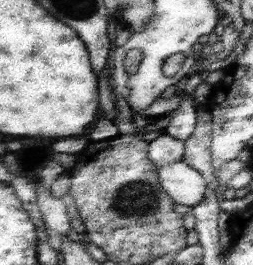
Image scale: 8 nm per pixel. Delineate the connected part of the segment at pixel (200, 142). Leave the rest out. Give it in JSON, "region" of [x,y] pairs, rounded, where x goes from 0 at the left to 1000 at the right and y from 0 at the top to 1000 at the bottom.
{"region":[[[818,392],[779,408],[783,468],[759,513],[731,528],[731,592],[723,608],[751,626],[794,645],[810,660],[818,702],[862,687],[862,702],[885,691],[850,664],[850,634],[838,619],[838,509],[842,509],[842,438]]]}

